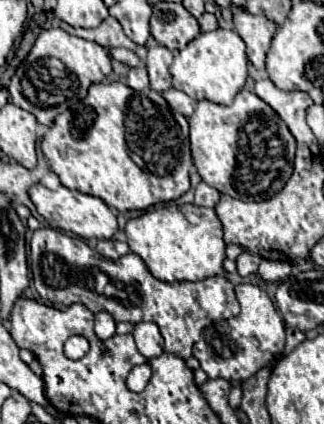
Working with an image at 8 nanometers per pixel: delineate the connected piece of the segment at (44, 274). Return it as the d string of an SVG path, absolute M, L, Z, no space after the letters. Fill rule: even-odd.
M42 227L36 229L32 235L32 279L34 287L40 293L42 299L48 299L54 305L72 305L72 303L84 303L92 313L98 311L108 311L116 323L128 321L132 325L142 323L142 321L152 321L160 327L160 333L164 337L164 349L168 353L174 353L182 359L188 359L192 355L192 347L196 343L196 337L212 325L214 321L226 321L236 315L240 315L240 305L234 293L234 285L226 277L208 277L204 281L192 283L192 281L174 281L174 283L164 283L158 281L146 267L140 255L128 253L122 259L106 259L98 255L94 249L90 249L84 239L72 237L64 231L52 229L52 227Z

